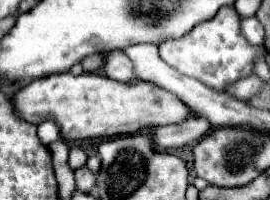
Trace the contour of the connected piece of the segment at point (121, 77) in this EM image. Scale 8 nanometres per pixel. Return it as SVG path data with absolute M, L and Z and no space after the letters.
M109 51L105 55L103 69L105 69L107 77L111 77L115 81L121 81L121 83L131 83L131 81L137 79L135 73L133 73L131 61L127 59L127 55L123 51Z

